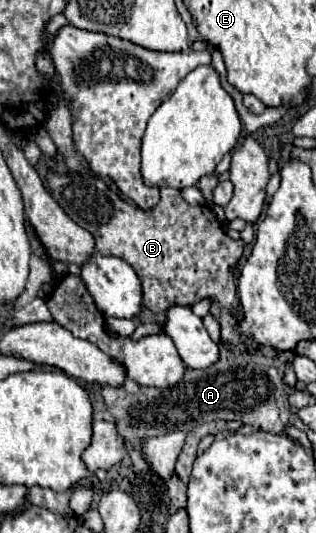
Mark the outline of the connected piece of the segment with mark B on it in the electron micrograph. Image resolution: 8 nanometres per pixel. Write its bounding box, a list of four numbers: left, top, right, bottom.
[49,173,245,345]

